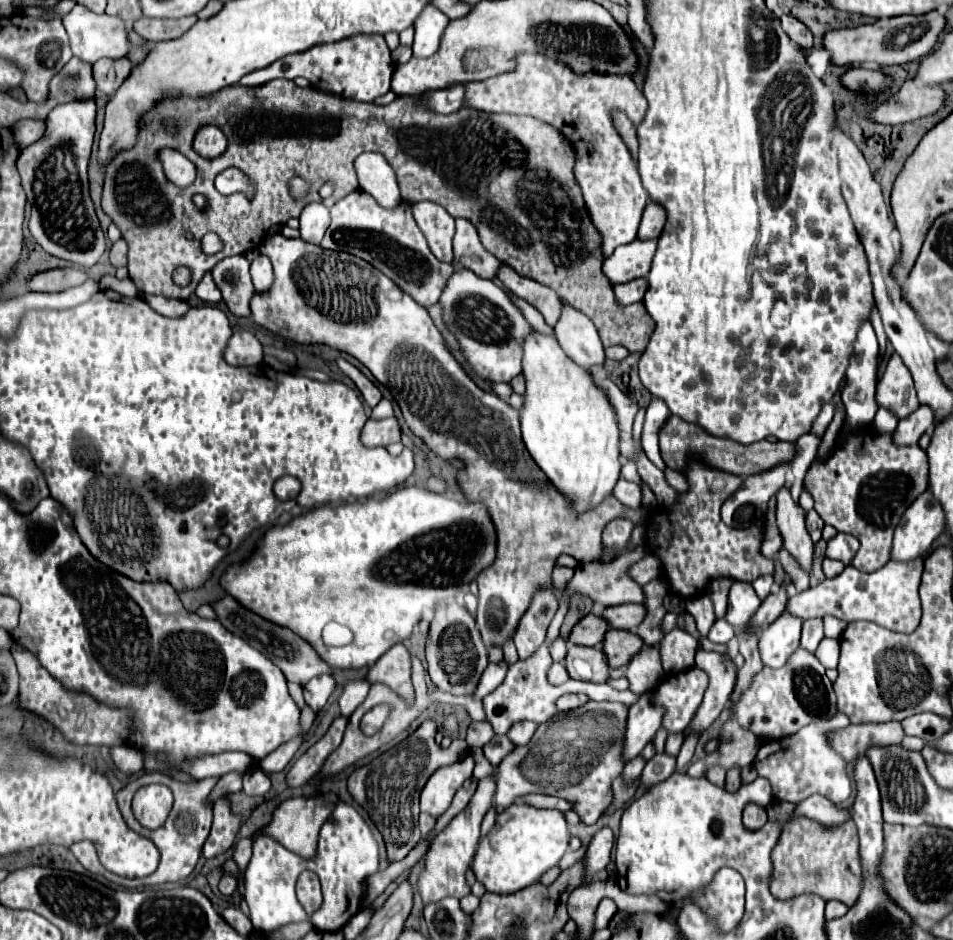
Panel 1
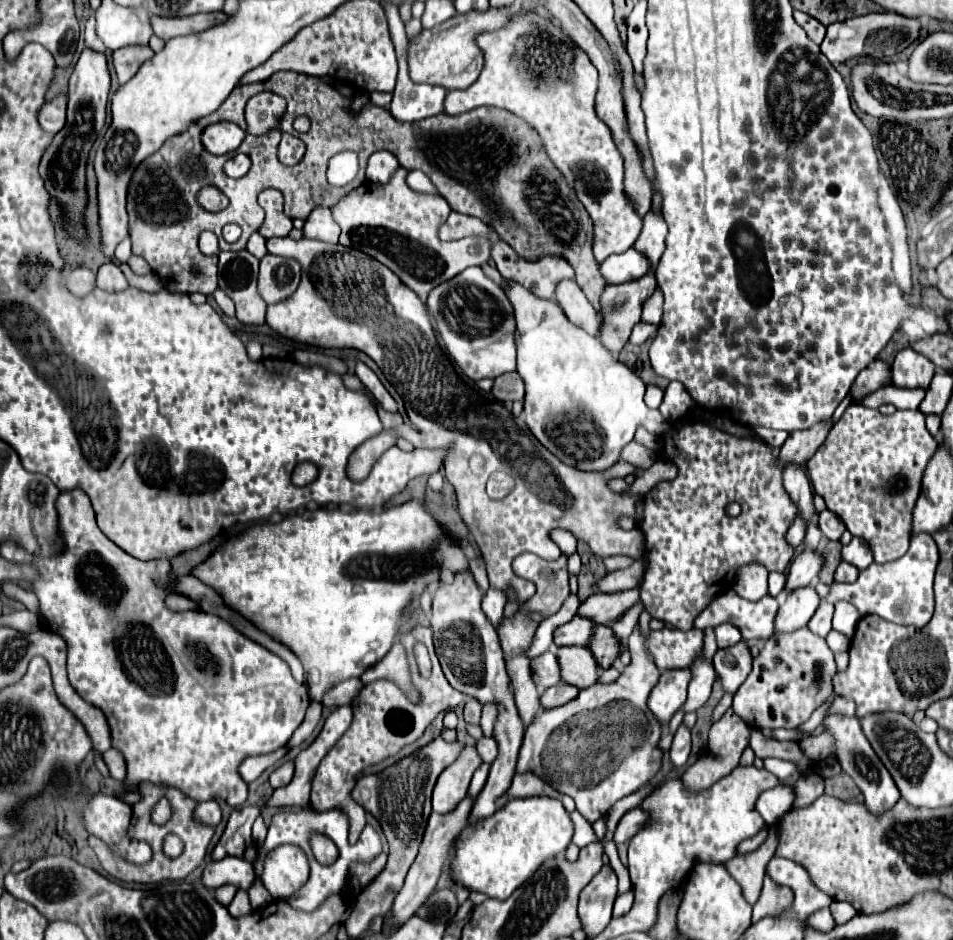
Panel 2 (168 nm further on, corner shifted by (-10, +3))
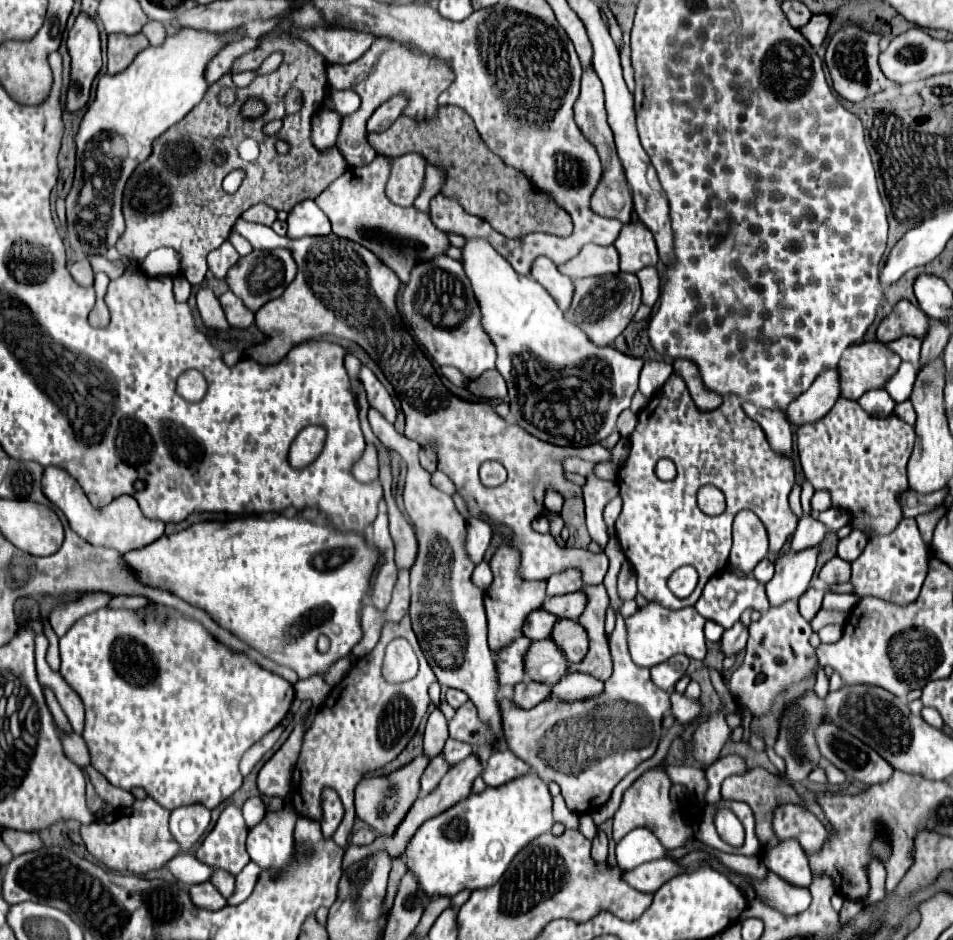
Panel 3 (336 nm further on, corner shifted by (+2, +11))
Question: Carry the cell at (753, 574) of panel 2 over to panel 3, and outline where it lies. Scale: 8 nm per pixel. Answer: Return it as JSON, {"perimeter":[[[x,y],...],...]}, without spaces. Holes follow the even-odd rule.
{"perimeter":[[[741,510],[733,522],[733,548],[729,564],[751,574],[759,560],[767,556],[769,542],[763,522],[749,510]]]}

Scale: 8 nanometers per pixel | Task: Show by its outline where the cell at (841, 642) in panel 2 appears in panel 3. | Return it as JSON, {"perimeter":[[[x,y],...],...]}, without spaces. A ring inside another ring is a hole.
{"perimeter":[[[821,608],[817,612],[817,616],[811,620],[811,626],[813,626],[815,632],[819,632],[827,624],[839,624],[839,626],[843,626],[845,618],[847,618],[847,612],[837,612],[837,610],[825,610],[825,608]]]}

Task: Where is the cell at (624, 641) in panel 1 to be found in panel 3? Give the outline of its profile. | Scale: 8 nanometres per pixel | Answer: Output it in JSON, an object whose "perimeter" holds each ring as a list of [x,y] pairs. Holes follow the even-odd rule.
{"perimeter":[[[557,620],[551,638],[561,648],[563,656],[569,662],[581,662],[583,656],[587,654],[587,646],[589,646],[587,632],[583,630],[583,626],[579,626],[573,620]]]}

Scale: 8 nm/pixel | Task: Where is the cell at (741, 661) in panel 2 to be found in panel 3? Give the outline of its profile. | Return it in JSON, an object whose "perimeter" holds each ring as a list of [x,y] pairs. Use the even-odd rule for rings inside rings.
{"perimeter":[[[737,622],[733,624],[733,628],[725,630],[723,638],[721,638],[721,648],[723,652],[729,656],[729,654],[737,654],[745,648],[747,644],[747,638],[749,638],[749,630],[743,622]]]}

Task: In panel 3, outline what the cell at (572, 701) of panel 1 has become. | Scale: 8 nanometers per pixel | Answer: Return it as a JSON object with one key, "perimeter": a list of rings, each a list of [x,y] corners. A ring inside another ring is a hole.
{"perimeter":[[[521,682],[515,686],[515,694],[513,694],[513,704],[529,710],[533,706],[537,706],[539,702],[543,702],[547,696],[551,694],[551,688],[539,682]]]}

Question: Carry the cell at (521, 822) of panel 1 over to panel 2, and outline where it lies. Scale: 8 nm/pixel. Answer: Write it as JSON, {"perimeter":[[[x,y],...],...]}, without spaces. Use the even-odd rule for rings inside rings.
{"perimeter":[[[515,798],[481,824],[467,826],[451,858],[453,882],[483,892],[489,898],[509,898],[537,868],[567,850],[573,838],[573,822],[557,798]]]}

